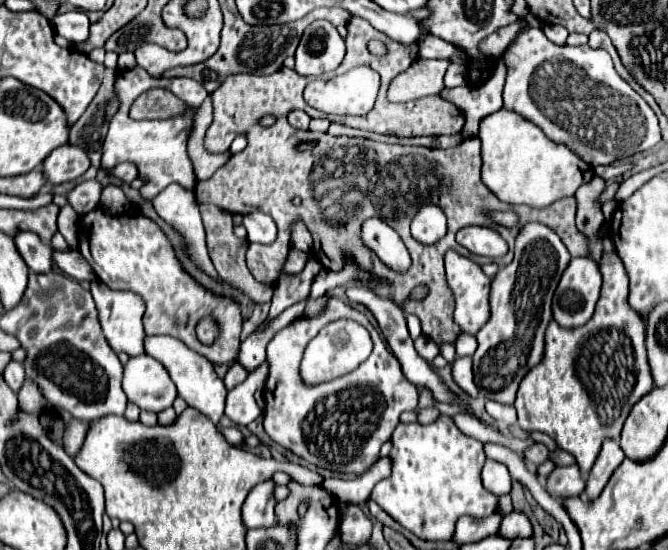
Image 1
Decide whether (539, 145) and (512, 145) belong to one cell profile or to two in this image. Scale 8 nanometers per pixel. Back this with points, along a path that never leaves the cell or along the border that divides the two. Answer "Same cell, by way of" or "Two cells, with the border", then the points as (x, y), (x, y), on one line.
Same cell, by way of (526, 145)

